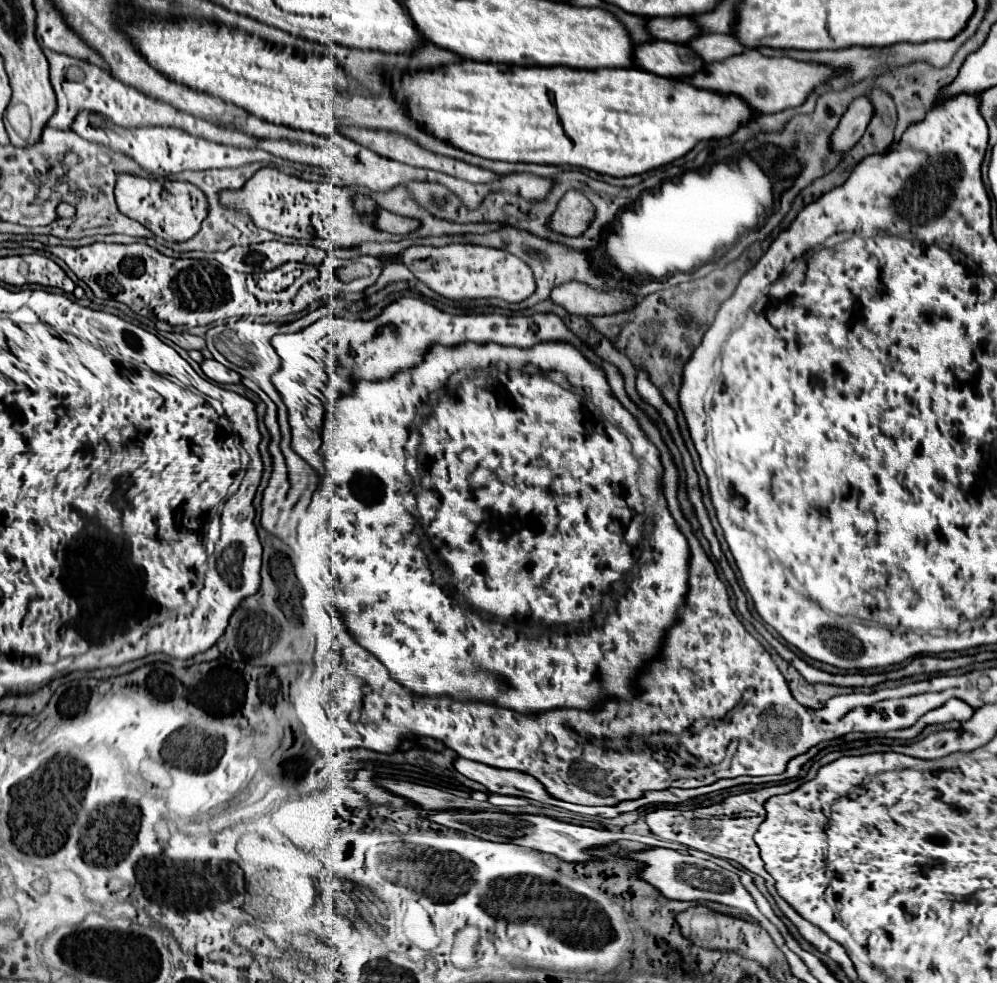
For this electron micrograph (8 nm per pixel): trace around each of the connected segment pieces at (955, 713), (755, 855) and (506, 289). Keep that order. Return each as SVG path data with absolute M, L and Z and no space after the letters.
M951 698L949 702L945 702L943 706L927 712L925 716L919 718L919 722L915 722L915 726L909 726L907 730L895 730L895 732L889 732L887 736L889 738L901 738L901 740L909 740L909 738L915 738L925 726L929 724L945 724L945 722L951 722L951 720L957 720L957 722L965 722L973 716L973 708L967 706L965 702L957 700L957 698Z
M795 780L795 782L787 782L787 784L779 784L779 786L759 788L759 790L753 790L753 792L739 794L739 796L729 796L725 802L715 804L715 806L707 806L703 810L659 808L659 810L647 814L645 820L647 820L649 828L651 828L651 834L655 834L661 840L679 842L679 844L683 844L687 848L707 852L712 856L712 861L715 864L717 864L717 860L727 860L733 866L740 866L735 867L735 870L746 870L749 874L759 874L763 878L763 874L767 874L767 872L763 868L759 848L753 842L753 834L757 832L759 824L765 820L763 804L771 796L793 792L801 784L803 784L803 780Z
M475 244L411 246L401 254L401 262L415 274L415 278L449 300L499 298L505 302L521 302L534 293L534 276L530 267L513 254L497 248Z

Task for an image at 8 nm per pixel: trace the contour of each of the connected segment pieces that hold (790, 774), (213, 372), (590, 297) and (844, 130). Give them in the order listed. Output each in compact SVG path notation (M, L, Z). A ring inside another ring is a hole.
M811 748L809 752L805 752L803 756L797 756L797 758L793 758L789 764L787 764L787 770L779 776L779 780L789 780L789 778L797 778L799 776L799 772L801 772L801 768L803 768L803 764L805 762L809 762L815 754L819 752L819 748Z
M205 360L201 362L201 370L203 374L211 380L211 382L217 382L217 384L231 384L231 382L239 382L239 374L235 374L233 370L225 368L223 364L215 362L215 360Z
M563 284L553 292L555 304L563 306L569 314L589 316L589 314L613 314L627 310L635 304L635 298L623 290L599 292L585 284Z
M867 96L855 98L851 106L847 108L847 112L841 116L841 122L837 124L831 136L831 142L829 142L831 150L841 152L841 154L851 150L851 146L855 146L855 142L863 136L863 130L867 128L871 114L873 114L873 108L871 108L869 98Z

